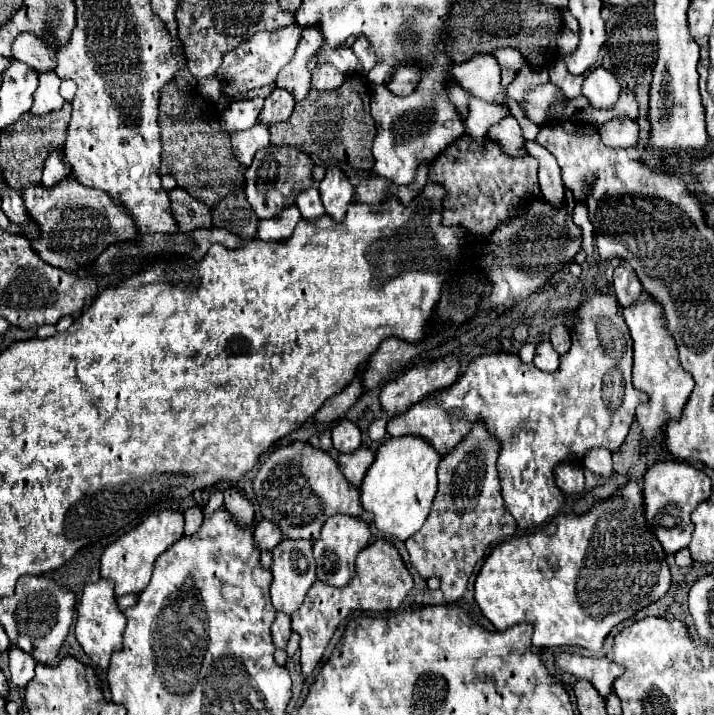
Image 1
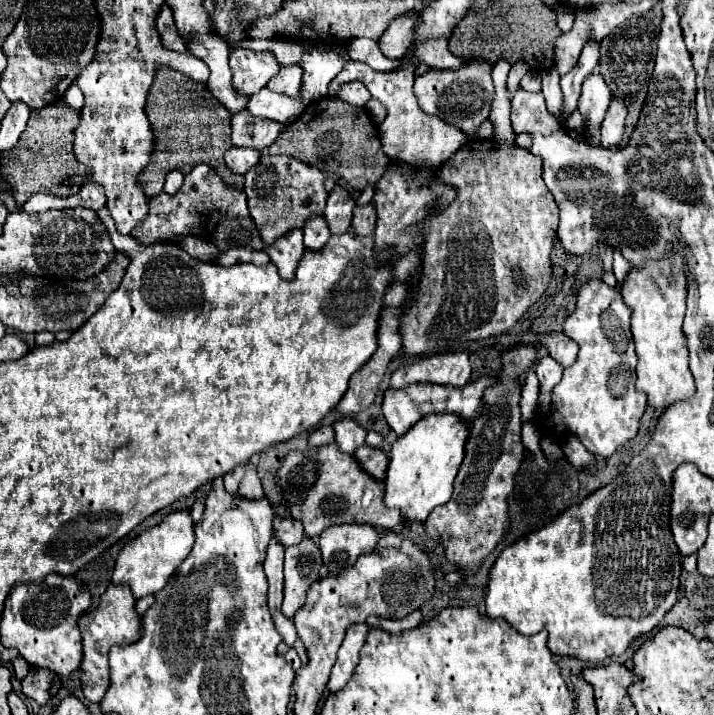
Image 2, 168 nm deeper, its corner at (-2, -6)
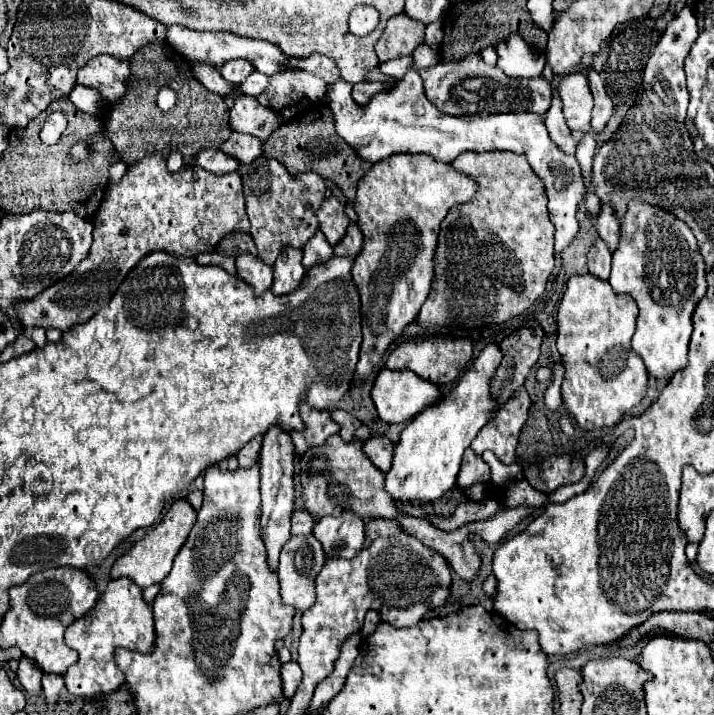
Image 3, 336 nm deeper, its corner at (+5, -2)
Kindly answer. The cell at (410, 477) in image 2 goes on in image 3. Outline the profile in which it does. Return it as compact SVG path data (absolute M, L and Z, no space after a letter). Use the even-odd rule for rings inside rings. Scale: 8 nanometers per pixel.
M487 344L461 376L457 386L453 386L439 402L417 414L401 432L401 440L393 454L393 466L385 474L385 490L393 498L407 502L433 502L455 486L463 452L471 446L473 438L489 422L493 410L497 408L497 398L491 396L491 380L501 364L501 358L501 348L497 344Z

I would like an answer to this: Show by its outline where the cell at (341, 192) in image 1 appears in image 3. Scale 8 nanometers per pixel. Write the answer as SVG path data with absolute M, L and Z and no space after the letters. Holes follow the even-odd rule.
M335 196L323 202L321 210L317 210L317 220L319 220L319 230L325 234L331 246L335 246L345 236L349 226L349 218L345 216L345 206Z

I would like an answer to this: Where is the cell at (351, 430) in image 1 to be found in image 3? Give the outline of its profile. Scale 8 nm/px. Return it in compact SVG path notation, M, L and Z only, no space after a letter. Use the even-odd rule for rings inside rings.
M333 410L333 412L331 412L331 420L341 426L339 434L343 436L345 442L353 440L353 438L355 438L355 430L361 426L361 422L359 422L353 414L349 414L349 412L345 412L345 410Z

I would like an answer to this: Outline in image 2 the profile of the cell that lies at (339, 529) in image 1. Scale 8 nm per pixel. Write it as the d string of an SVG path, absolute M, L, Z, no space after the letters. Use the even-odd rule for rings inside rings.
M336 524L320 534L318 546L330 574L352 566L360 554L376 548L378 534L368 524Z

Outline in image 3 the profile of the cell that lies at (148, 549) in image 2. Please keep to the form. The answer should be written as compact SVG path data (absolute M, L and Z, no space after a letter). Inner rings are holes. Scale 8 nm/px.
M177 500L173 502L171 510L165 514L165 518L159 522L159 526L155 530L151 530L139 544L135 544L125 556L121 556L113 568L111 568L111 578L123 578L127 576L129 580L133 580L137 586L147 588L151 584L159 584L171 570L173 558L175 554L181 550L181 546L185 544L185 538L189 536L189 530L193 528L197 512L193 510L193 506L187 500Z

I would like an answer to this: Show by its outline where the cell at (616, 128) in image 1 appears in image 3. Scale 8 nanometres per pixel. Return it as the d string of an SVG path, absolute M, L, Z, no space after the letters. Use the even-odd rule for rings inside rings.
M593 66L587 68L587 78L589 78L589 88L591 88L591 94L593 94L593 100L595 100L595 106L593 106L593 116L591 116L591 128L595 132L601 132L607 124L607 120L611 118L613 114L613 102L611 98L607 96L605 92L605 86L603 86L603 80L599 78L599 74L595 72Z

